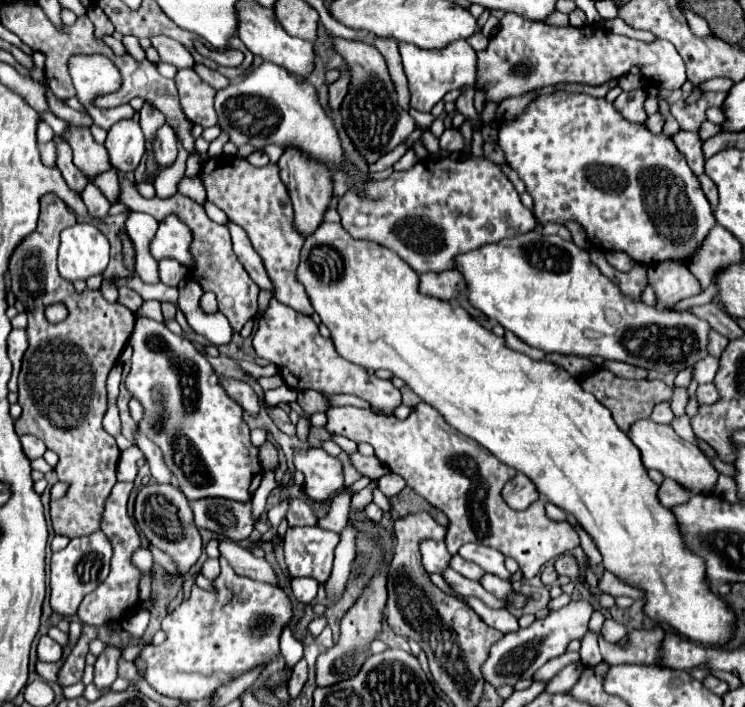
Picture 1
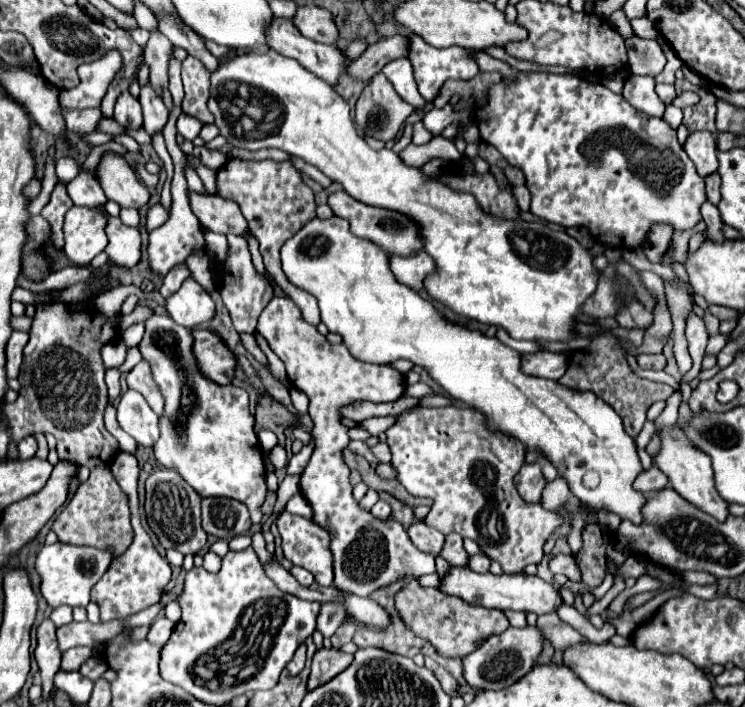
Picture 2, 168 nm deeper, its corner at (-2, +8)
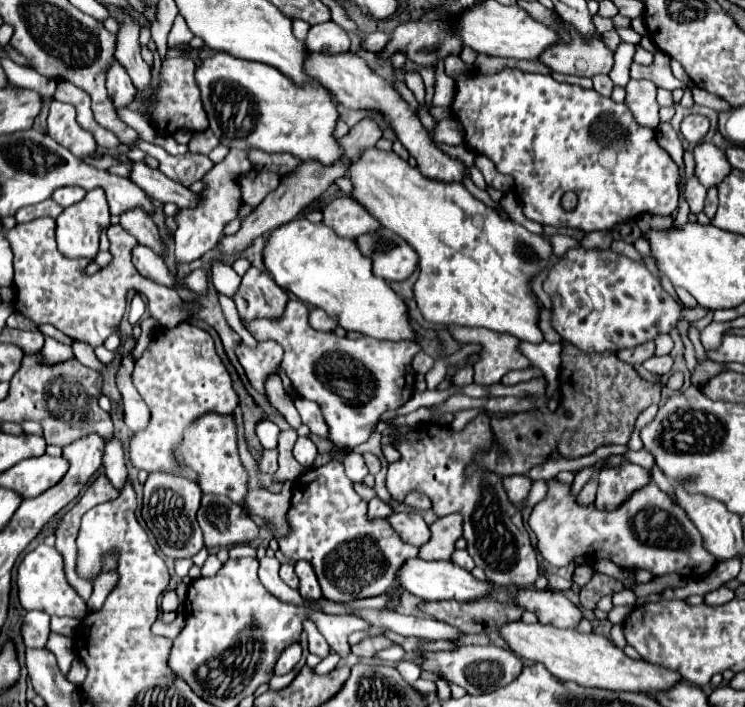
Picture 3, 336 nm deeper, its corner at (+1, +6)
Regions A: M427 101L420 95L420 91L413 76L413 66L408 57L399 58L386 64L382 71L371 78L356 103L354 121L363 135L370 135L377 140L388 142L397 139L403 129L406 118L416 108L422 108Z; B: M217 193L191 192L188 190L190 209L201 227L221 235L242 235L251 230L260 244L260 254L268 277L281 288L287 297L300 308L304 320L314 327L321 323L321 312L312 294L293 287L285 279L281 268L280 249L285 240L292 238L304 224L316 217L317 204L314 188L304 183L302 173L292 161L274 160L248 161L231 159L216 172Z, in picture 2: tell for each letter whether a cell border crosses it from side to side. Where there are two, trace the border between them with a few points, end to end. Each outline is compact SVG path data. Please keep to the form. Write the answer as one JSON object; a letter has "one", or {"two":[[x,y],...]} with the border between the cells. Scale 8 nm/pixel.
{"A":{"two":[[381,71],[393,89],[414,109]]},"B":{"two":[[217,194],[232,199],[238,205],[249,229]]}}

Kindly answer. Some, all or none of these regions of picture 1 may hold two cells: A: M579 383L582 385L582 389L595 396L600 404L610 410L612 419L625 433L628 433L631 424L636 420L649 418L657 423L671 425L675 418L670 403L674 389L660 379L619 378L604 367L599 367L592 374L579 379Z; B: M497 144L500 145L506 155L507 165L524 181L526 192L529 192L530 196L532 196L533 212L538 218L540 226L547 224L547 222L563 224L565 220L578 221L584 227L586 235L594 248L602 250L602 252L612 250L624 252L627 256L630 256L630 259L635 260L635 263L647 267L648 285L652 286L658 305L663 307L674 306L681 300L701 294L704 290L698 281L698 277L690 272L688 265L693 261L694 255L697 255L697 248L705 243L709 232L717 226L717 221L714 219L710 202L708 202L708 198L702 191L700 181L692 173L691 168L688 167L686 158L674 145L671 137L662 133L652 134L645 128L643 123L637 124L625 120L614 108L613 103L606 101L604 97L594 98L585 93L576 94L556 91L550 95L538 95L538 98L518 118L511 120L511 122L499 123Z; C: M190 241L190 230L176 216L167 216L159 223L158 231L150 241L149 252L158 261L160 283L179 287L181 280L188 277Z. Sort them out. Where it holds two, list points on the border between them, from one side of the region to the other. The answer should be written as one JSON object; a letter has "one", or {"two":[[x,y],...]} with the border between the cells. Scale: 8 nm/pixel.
{"A":{"two":[[669,402],[667,400],[659,402],[652,409],[649,417]]},"B":{"two":[[687,265],[677,260],[667,260],[646,266]]},"C":{"two":[[158,261],[167,257],[173,258],[182,264],[187,264]]}}

